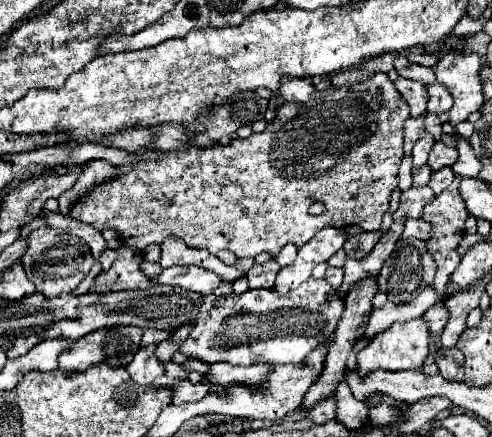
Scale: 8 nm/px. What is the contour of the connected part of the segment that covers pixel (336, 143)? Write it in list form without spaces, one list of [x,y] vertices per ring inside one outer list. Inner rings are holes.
[[[375,73],[371,79],[361,81],[357,85],[351,87],[329,87],[325,91],[315,91],[311,95],[311,99],[307,103],[283,103],[277,105],[275,109],[275,119],[267,123],[265,131],[261,133],[253,133],[249,139],[241,139],[235,137],[229,141],[229,145],[221,145],[215,143],[211,147],[195,147],[191,143],[183,143],[179,149],[175,151],[143,151],[143,159],[129,163],[129,165],[119,165],[117,175],[111,177],[109,181],[103,181],[99,185],[95,185],[87,195],[83,195],[73,209],[69,211],[69,215],[81,223],[89,223],[95,229],[103,231],[103,229],[115,229],[121,235],[121,241],[133,249],[143,249],[149,243],[161,243],[165,237],[175,235],[179,239],[183,239],[189,247],[197,247],[197,249],[207,249],[211,255],[215,255],[217,251],[231,251],[237,259],[241,257],[255,257],[259,253],[271,253],[271,257],[275,259],[281,251],[281,247],[285,243],[293,243],[297,247],[303,247],[321,227],[349,227],[349,225],[359,225],[363,231],[377,231],[381,227],[381,217],[383,213],[389,209],[389,199],[391,193],[397,189],[397,173],[399,173],[399,165],[403,159],[403,125],[409,119],[409,107],[407,101],[403,99],[403,95],[399,95],[399,91],[395,91],[393,81],[385,75],[385,73]],[[313,201],[323,201],[325,203],[325,213],[319,217],[309,215],[309,205]]]

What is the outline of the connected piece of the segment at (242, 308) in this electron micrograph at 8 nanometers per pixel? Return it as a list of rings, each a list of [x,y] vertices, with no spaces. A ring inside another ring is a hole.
[[[309,279],[299,289],[289,291],[285,297],[275,295],[273,291],[263,289],[263,293],[255,289],[247,289],[241,295],[203,295],[199,305],[199,317],[189,333],[189,337],[181,343],[179,351],[187,357],[197,357],[205,363],[227,361],[231,365],[251,365],[251,363],[301,363],[317,345],[325,343],[337,327],[337,321],[343,313],[343,301],[337,297],[337,291],[325,279]]]

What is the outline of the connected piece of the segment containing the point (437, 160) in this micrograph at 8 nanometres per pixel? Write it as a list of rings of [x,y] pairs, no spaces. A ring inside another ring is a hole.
[[[435,143],[433,149],[431,149],[431,153],[429,153],[427,165],[429,165],[431,171],[435,173],[435,171],[439,171],[439,169],[443,169],[443,167],[451,167],[455,161],[457,161],[457,149],[447,147],[447,145],[443,145],[443,143]]]

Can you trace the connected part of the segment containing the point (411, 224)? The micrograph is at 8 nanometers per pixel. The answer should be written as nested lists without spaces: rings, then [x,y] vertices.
[[[407,219],[405,221],[405,229],[401,233],[399,239],[407,239],[407,237],[417,237],[417,239],[427,239],[429,237],[429,223],[423,219]]]

